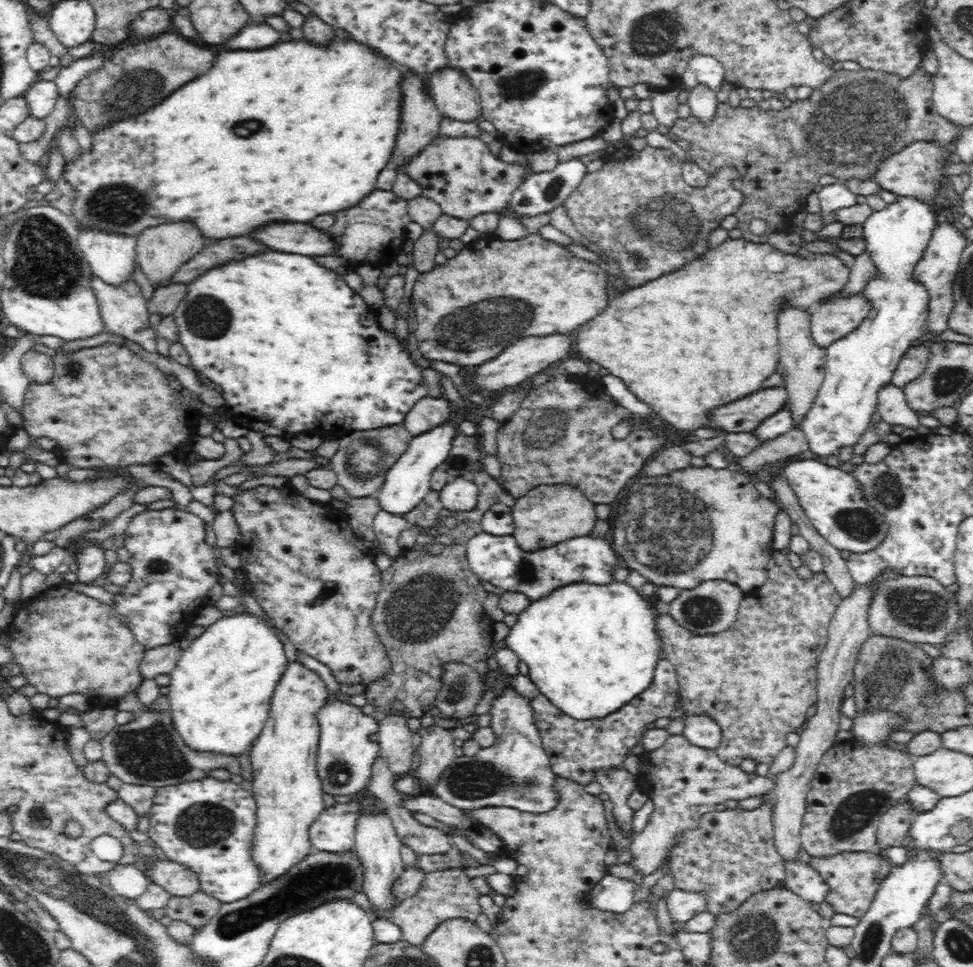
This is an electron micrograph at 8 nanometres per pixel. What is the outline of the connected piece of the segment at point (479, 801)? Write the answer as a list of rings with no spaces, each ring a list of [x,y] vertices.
[[[498,650],[496,661],[504,679],[502,695],[493,700],[489,711],[496,740],[492,746],[481,748],[475,756],[456,757],[443,772],[433,795],[459,809],[508,807],[525,813],[550,813],[558,809],[563,796],[559,790],[559,775],[552,770],[551,757],[543,745],[542,730],[536,719],[536,708],[527,695],[516,691],[516,678],[520,676],[519,659],[512,650]]]

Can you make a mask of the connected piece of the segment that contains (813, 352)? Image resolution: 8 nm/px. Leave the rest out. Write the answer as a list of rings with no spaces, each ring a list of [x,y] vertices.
[[[784,302],[782,308],[777,312],[777,335],[779,338],[779,364],[785,370],[785,389],[791,408],[791,415],[796,426],[799,427],[800,420],[804,414],[812,408],[816,395],[822,386],[825,375],[825,364],[827,352],[822,350],[811,335],[811,315],[813,309],[806,310],[792,303]]]

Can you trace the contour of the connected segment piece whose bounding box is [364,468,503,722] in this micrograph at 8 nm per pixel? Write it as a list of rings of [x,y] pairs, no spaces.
[[[483,468],[472,471],[468,478],[478,487],[479,495],[477,505],[474,510],[468,512],[457,512],[456,527],[446,533],[454,540],[453,544],[446,546],[440,554],[432,555],[419,547],[411,550],[403,550],[402,554],[392,561],[388,569],[381,571],[382,590],[380,590],[376,606],[371,614],[371,627],[378,635],[381,645],[389,657],[390,668],[384,677],[370,682],[365,686],[365,698],[370,705],[375,707],[376,720],[382,721],[388,714],[395,713],[391,709],[391,702],[399,701],[404,706],[402,716],[410,719],[419,719],[425,713],[443,688],[445,666],[450,664],[468,665],[481,678],[483,695],[486,693],[484,674],[490,671],[488,667],[488,656],[486,652],[492,644],[491,632],[494,621],[484,610],[484,600],[486,600],[486,590],[482,587],[481,578],[470,568],[465,546],[472,537],[482,532],[481,520],[484,513],[490,510],[493,504],[498,503],[498,496],[502,492],[503,486],[500,481],[494,480],[492,476]]]

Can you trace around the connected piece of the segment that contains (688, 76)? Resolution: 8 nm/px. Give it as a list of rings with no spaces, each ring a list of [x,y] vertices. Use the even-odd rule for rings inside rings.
[[[696,54],[688,60],[681,76],[681,84],[688,90],[694,86],[706,85],[717,92],[726,79],[723,64],[717,58],[706,54]]]

